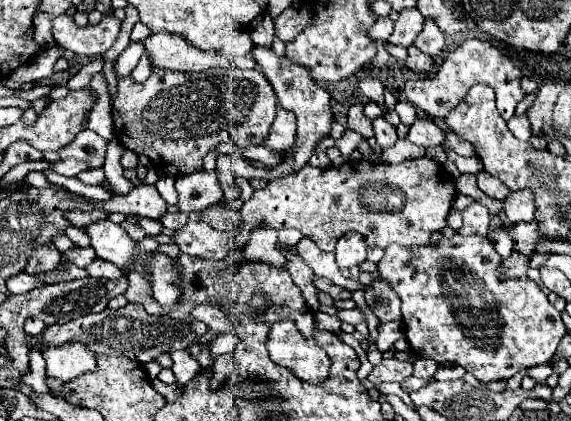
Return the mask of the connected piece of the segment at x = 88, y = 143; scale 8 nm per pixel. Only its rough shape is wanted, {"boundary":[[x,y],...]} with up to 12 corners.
{"boundary":[[85,129],[67,147],[61,159],[73,157],[101,167],[107,143]]}

